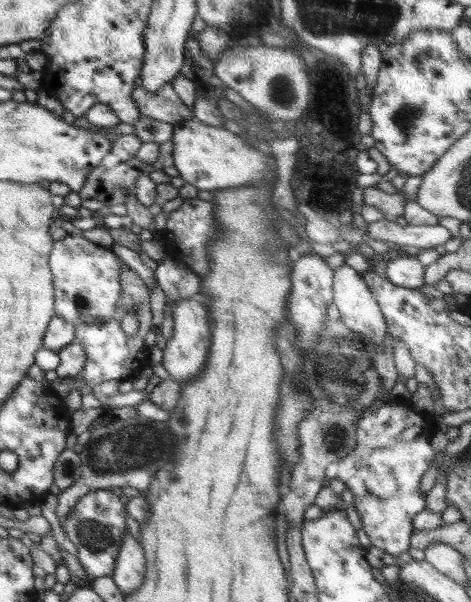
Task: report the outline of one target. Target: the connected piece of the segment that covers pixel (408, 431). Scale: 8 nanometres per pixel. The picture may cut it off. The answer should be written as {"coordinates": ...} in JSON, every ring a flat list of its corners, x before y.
{"coordinates":[[399,402,394,405,385,404,380,407,378,410,373,410,364,412,358,419,353,423,353,429,356,430,356,445,352,451,347,454,344,459,340,461,330,463,326,468,326,472,324,475,326,479,340,479,344,485,353,493,353,506,356,507,356,511,360,516,362,521,363,530,368,535,371,545,374,547,378,547,378,549,382,549,382,551,391,554,392,556,398,556,403,552,407,552,409,549,409,541,410,535,414,532,414,528,412,528,412,519,417,513,426,510,426,496,420,492,420,481,422,481,422,476,425,475,426,471,429,470,430,463,432,460,437,458,437,454,432,450,432,446,430,445,430,439,436,435,437,423,435,423,434,417,431,417,430,414,425,415,423,413,417,413,415,409,410,409,410,407,404,407]]}

